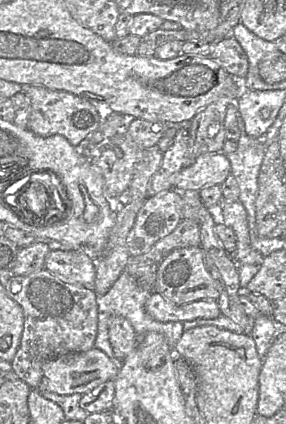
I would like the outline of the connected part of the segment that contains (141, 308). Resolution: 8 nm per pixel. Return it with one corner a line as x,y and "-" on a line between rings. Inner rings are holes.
123,271
120,277
115,281
108,292
102,296
97,295
98,305
98,330
95,340
95,347
103,351
109,358
114,359
113,349
109,340
109,321
111,318
121,316
126,318
137,336
140,338
149,332
157,332
162,334
169,346
173,349
176,347
180,340
184,326
182,322
159,322
153,319
145,309
145,303
152,292
143,290
134,278
132,278
126,271

